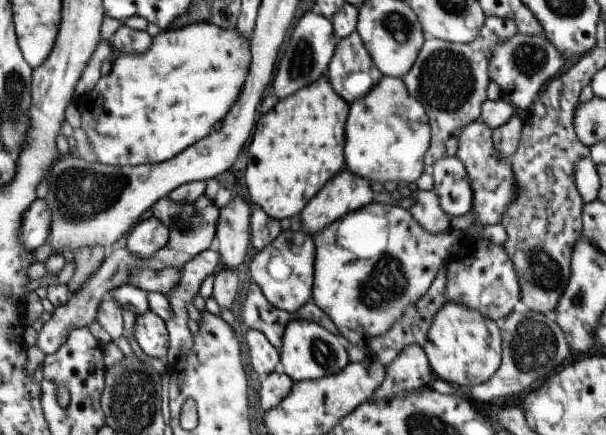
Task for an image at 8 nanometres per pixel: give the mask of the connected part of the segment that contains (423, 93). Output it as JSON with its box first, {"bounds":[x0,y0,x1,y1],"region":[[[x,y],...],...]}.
{"bounds":[401,16,516,169],"region":[[[485,16],[477,36],[468,43],[451,44],[438,38],[423,40],[417,59],[401,80],[406,91],[420,102],[427,115],[429,145],[423,157],[426,169],[437,159],[454,156],[459,131],[479,119],[482,102],[487,100],[490,54],[498,42],[512,37],[516,32],[511,19]]]}

